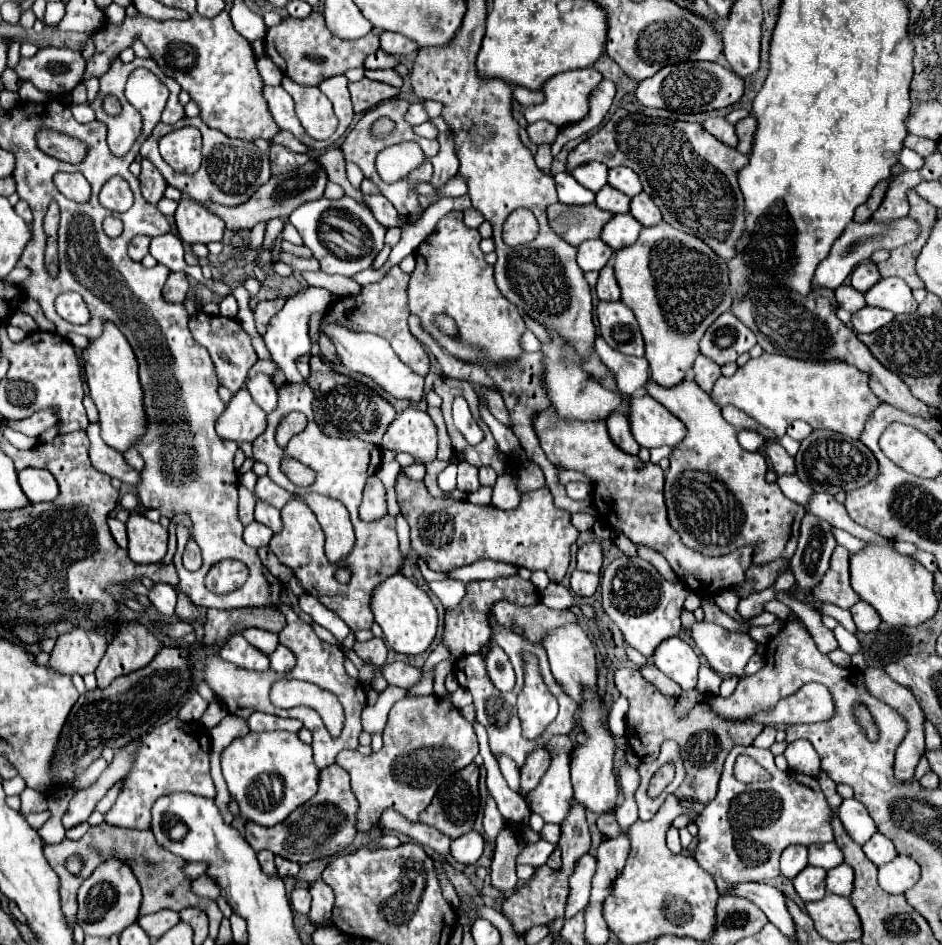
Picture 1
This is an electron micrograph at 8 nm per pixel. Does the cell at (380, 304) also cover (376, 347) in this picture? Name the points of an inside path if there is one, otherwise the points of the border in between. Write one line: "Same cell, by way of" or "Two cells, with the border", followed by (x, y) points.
Two cells, with the border (339, 324), (350, 330), (377, 334), (379, 337), (385, 338), (392, 345), (398, 358), (410, 368)

